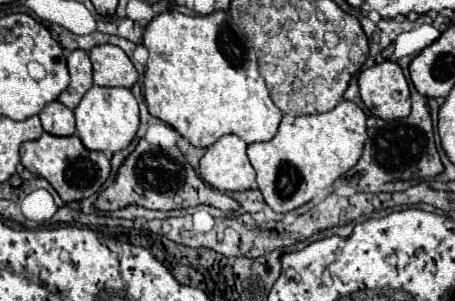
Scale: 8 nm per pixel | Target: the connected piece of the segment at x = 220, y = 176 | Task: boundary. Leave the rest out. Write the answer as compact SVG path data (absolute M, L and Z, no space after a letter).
M223 135L201 157L201 179L219 191L245 191L255 183L255 169L247 159L247 143L237 135Z

